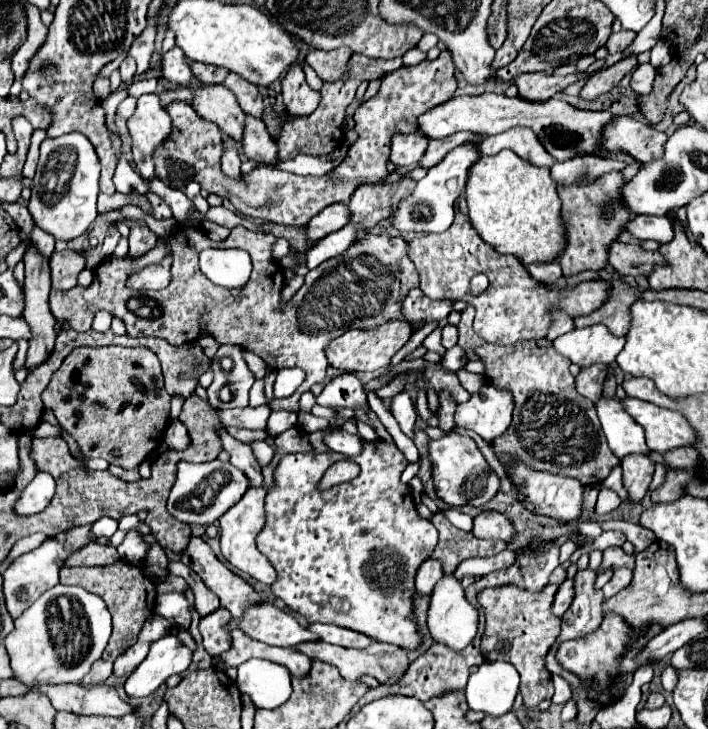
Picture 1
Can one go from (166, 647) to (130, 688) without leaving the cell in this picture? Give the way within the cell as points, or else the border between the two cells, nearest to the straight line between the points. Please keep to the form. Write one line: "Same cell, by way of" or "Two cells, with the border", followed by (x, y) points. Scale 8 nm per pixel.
Same cell, by way of (164, 660)

